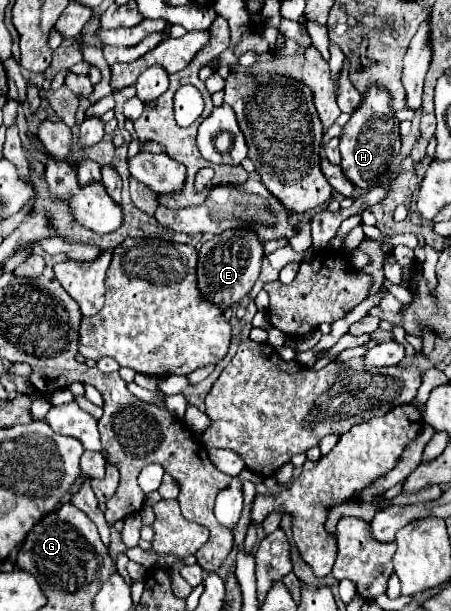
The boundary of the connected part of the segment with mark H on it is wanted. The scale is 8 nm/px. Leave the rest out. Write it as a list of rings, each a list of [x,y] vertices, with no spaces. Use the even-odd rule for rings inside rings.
[[[369,86],[363,96],[361,106],[351,114],[349,122],[341,134],[341,168],[345,176],[361,190],[369,190],[371,184],[379,182],[389,172],[389,162],[399,154],[401,148],[401,134],[399,134],[399,120],[393,116],[391,106],[393,96],[385,90],[385,86]]]

